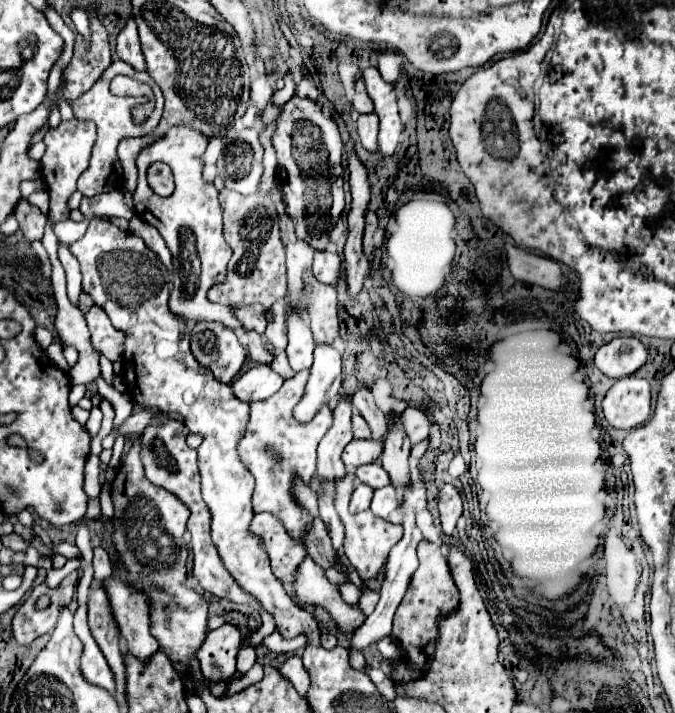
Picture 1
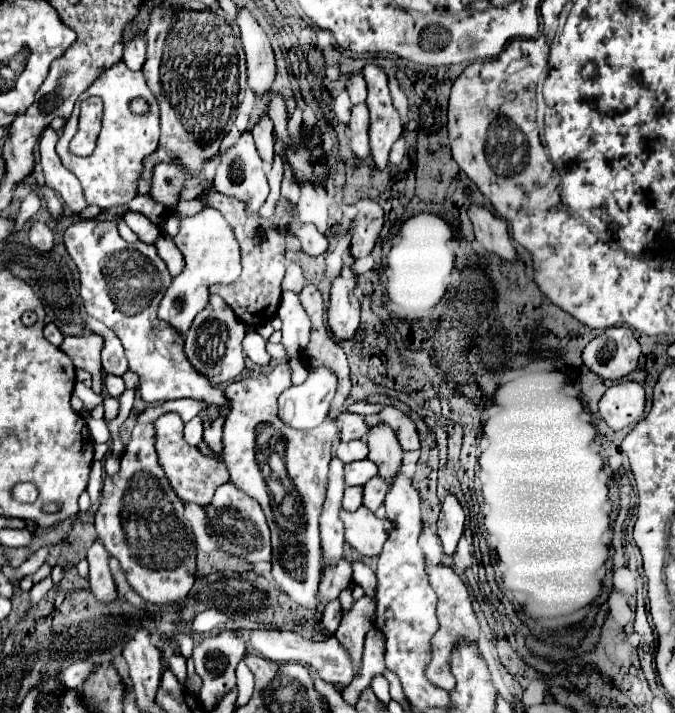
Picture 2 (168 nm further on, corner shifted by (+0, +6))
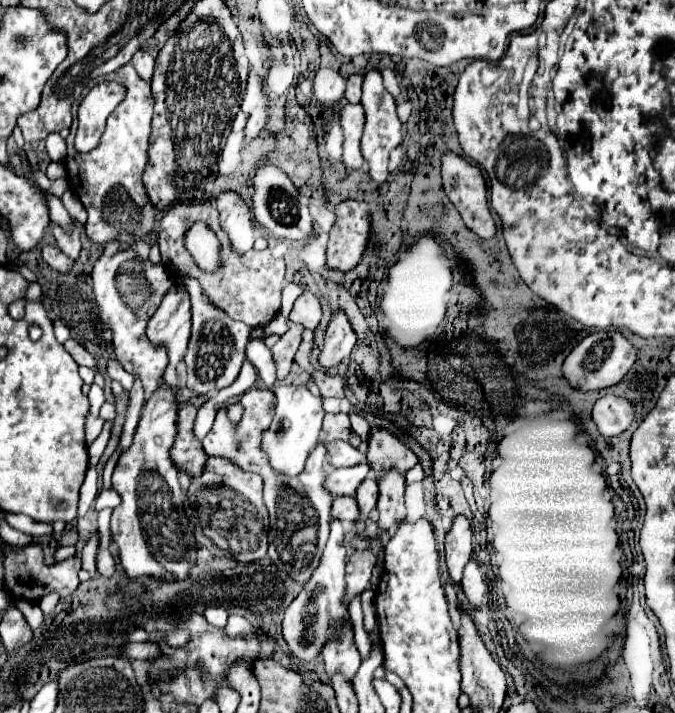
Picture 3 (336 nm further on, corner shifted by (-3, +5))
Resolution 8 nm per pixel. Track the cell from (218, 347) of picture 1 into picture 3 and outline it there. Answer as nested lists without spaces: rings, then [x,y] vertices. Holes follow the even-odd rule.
[[[181,275],[177,279],[179,279],[179,285],[185,285],[185,289],[191,295],[191,315],[193,315],[191,317],[193,321],[191,341],[189,341],[189,349],[185,355],[187,387],[197,395],[207,395],[215,389],[229,387],[241,371],[241,363],[245,359],[245,345],[251,335],[251,327],[241,321],[233,321],[221,309],[207,303],[197,279],[189,279],[187,275]]]

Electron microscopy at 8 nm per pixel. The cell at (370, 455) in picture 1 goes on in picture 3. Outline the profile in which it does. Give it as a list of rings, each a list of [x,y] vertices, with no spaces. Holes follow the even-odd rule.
[[[333,441],[327,445],[327,459],[333,467],[353,467],[363,461],[363,453],[345,441]]]

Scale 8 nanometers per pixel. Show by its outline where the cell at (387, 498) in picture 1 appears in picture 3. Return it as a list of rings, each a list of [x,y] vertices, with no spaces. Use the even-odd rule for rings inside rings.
[[[367,477],[361,481],[361,487],[357,487],[357,493],[355,493],[355,501],[359,505],[359,511],[363,517],[369,517],[369,513],[375,509],[377,505],[377,483]]]

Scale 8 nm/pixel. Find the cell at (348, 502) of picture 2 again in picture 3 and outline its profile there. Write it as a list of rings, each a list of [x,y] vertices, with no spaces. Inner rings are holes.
[[[335,497],[331,507],[331,519],[339,519],[343,523],[353,523],[359,519],[359,509],[353,497]]]

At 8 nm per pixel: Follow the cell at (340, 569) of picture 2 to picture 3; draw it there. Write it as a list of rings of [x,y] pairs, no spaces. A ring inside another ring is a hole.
[[[347,627],[347,633],[341,633],[341,641],[331,641],[325,649],[323,649],[323,661],[325,661],[325,671],[327,675],[335,675],[335,673],[343,673],[345,679],[349,679],[349,683],[353,681],[353,675],[359,669],[361,663],[361,655],[355,647],[353,641],[353,631]]]

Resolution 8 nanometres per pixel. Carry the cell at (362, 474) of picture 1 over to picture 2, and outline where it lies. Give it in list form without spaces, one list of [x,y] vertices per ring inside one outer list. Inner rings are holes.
[[[360,460],[360,462],[350,462],[344,466],[346,472],[346,486],[364,486],[370,478],[378,476],[378,466],[370,460]]]

